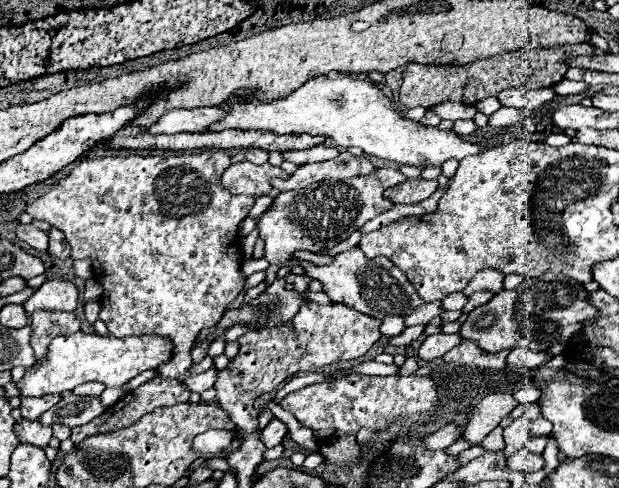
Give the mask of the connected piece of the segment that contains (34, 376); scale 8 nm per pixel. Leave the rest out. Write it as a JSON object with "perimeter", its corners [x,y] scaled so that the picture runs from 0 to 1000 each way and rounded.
{"perimeter":[[[132,676],[113,689],[94,689],[78,709],[78,742],[55,746],[48,762],[29,783],[36,811],[68,811],[68,807],[97,807],[103,799],[120,799],[136,783],[165,783],[168,791],[191,795],[213,779],[216,770],[236,758],[255,758],[255,750],[275,742],[281,725],[281,705],[275,693],[258,689],[207,689],[207,693],[184,693],[184,689],[158,689],[158,684],[136,684]]]}

